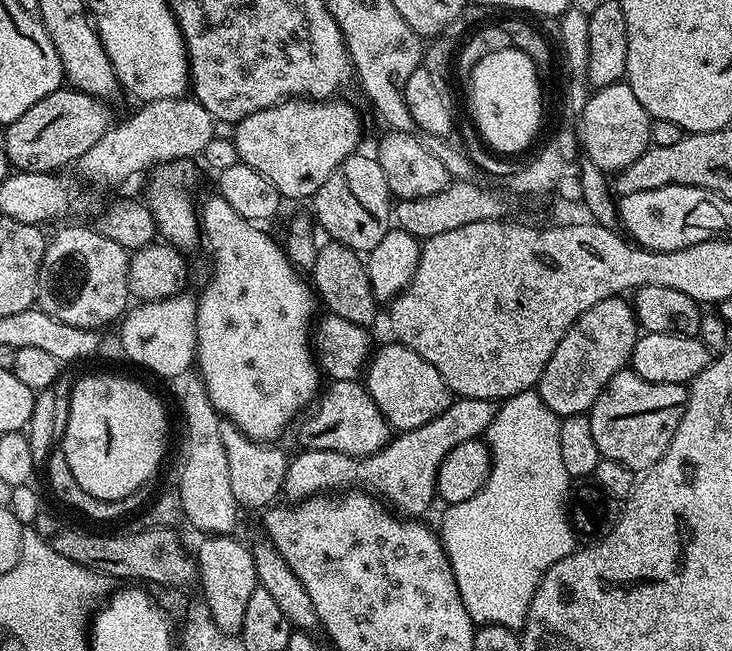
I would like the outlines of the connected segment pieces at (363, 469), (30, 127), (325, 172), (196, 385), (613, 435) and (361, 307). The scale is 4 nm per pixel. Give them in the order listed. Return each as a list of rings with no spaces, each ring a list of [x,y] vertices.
[[[453,399],[448,408],[438,414],[438,418],[426,422],[426,426],[393,435],[383,450],[369,456],[338,454],[334,450],[297,451],[297,456],[293,455],[288,462],[283,495],[292,499],[289,501],[303,502],[355,486],[381,501],[390,502],[393,505],[390,506],[405,517],[423,517],[432,500],[437,499],[436,475],[446,454],[450,454],[454,446],[462,446],[462,442],[481,439],[487,433],[490,422],[494,422],[497,407],[495,400]]]
[[[61,86],[54,94],[46,94],[42,102],[34,102],[34,106],[30,106],[30,110],[22,114],[22,118],[3,129],[2,138],[8,143],[11,167],[21,172],[59,173],[64,170],[60,168],[66,167],[67,164],[75,165],[82,158],[82,154],[86,154],[86,150],[90,150],[90,146],[94,146],[94,142],[98,142],[98,138],[106,134],[110,126],[108,112],[100,104],[103,103],[97,97],[87,96],[71,86]]]
[[[289,98],[273,108],[258,110],[258,114],[250,114],[250,118],[242,118],[242,122],[235,125],[234,139],[236,149],[242,163],[258,170],[275,186],[278,194],[285,201],[304,200],[315,196],[316,191],[334,174],[336,167],[347,156],[353,155],[360,144],[360,116],[352,104],[347,104],[344,98],[330,100],[309,100],[307,98]]]
[[[191,368],[182,374],[174,375],[169,379],[171,392],[180,400],[180,408],[186,424],[182,454],[184,456],[180,464],[180,474],[176,487],[179,497],[182,498],[182,508],[185,521],[192,524],[205,535],[231,535],[236,529],[240,507],[234,498],[234,490],[230,485],[230,472],[227,465],[226,450],[224,450],[221,434],[221,415],[210,402],[208,391],[205,389],[204,380],[197,369]]]
[[[631,370],[614,374],[614,378],[606,382],[602,394],[598,394],[591,412],[587,413],[601,457],[622,462],[622,466],[637,474],[653,468],[658,458],[666,454],[666,446],[670,446],[678,422],[682,422],[687,401],[688,388],[685,385],[646,382],[646,378]]]
[[[324,242],[317,247],[314,258],[314,268],[310,273],[310,284],[318,297],[319,303],[324,304],[331,315],[346,318],[346,322],[354,322],[366,329],[373,327],[376,320],[378,301],[370,286],[368,266],[361,253],[347,248],[345,244]]]

